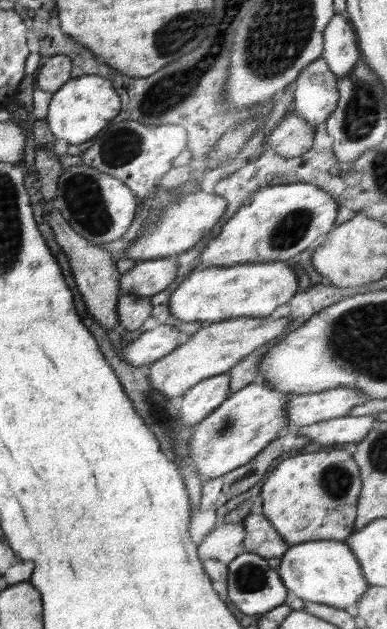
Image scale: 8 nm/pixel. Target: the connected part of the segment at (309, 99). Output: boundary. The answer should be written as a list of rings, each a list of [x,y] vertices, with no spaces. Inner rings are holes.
[[[325,59],[316,60],[304,68],[294,83],[293,101],[296,105],[294,114],[306,119],[315,131],[320,123],[327,121],[330,115],[336,111],[339,99],[339,81]]]

